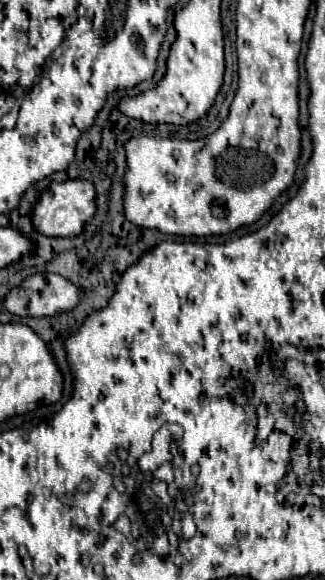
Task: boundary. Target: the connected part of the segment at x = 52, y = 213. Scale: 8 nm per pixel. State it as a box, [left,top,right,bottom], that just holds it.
[31,179,95,237]

